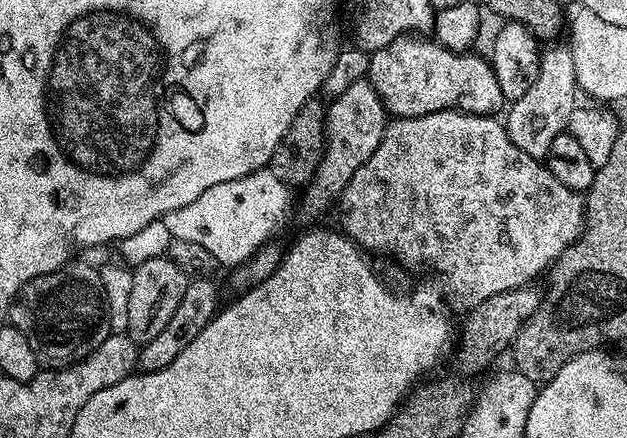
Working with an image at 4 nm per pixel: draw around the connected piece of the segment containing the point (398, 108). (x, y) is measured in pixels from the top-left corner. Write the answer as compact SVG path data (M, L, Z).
M403 34L374 51L367 60L366 79L377 88L377 96L381 96L388 115L396 118L453 109L491 116L505 106L501 84L497 84L497 76L486 57L478 58L475 52L451 51L442 43L418 34Z

